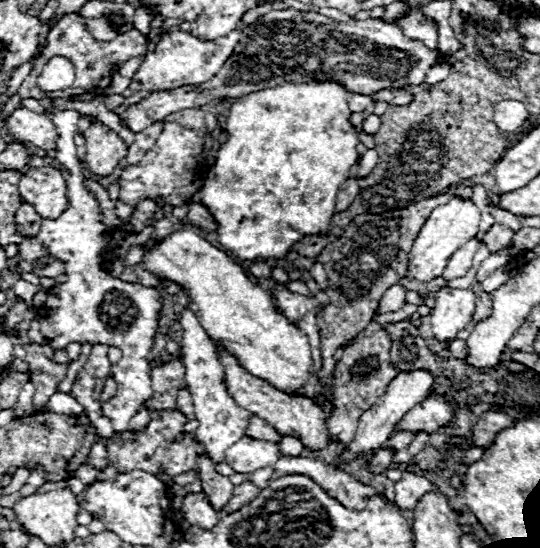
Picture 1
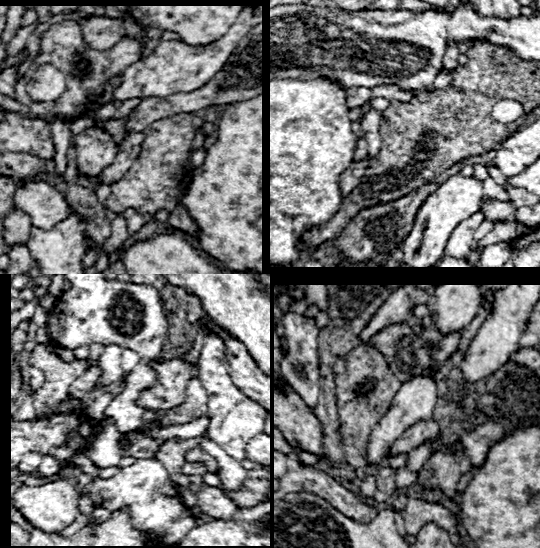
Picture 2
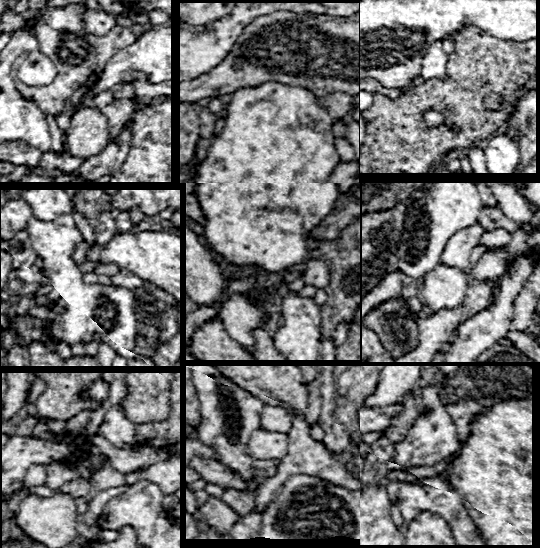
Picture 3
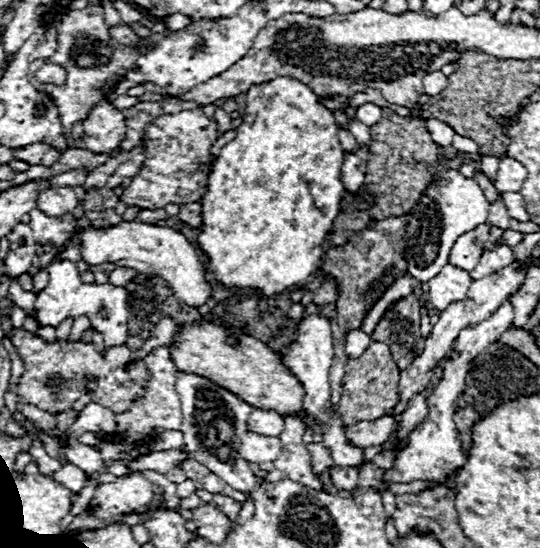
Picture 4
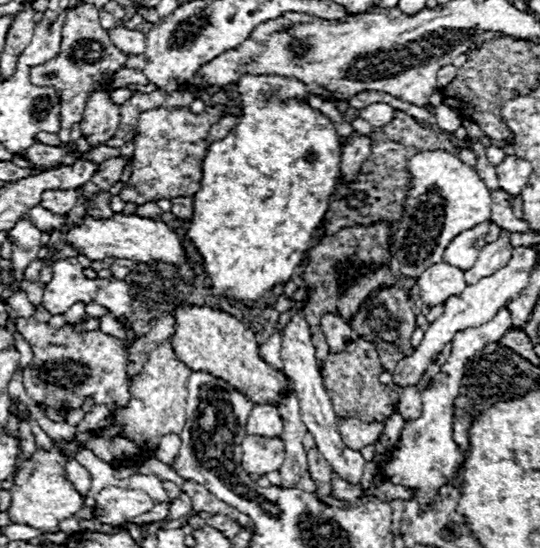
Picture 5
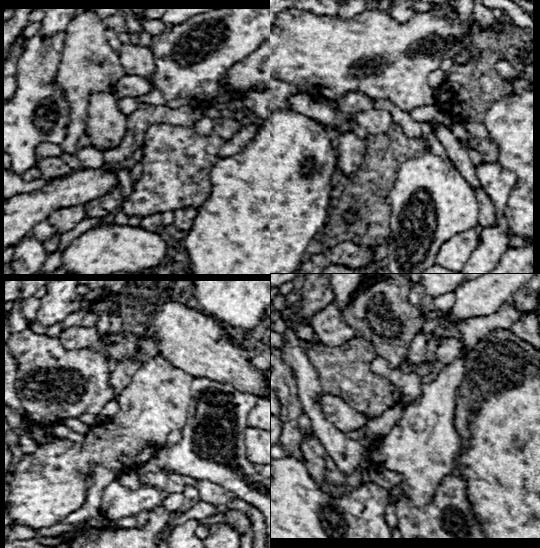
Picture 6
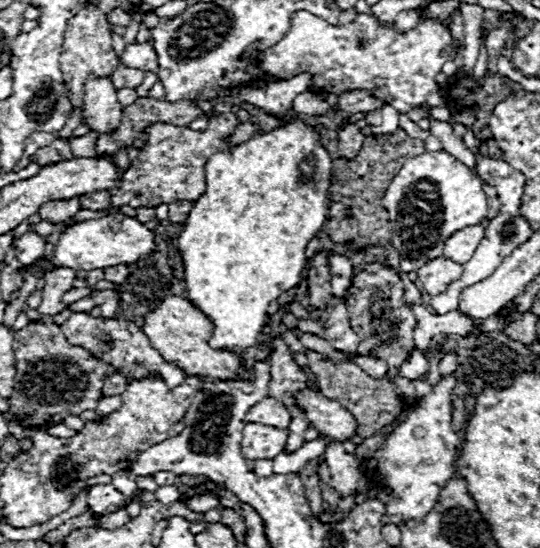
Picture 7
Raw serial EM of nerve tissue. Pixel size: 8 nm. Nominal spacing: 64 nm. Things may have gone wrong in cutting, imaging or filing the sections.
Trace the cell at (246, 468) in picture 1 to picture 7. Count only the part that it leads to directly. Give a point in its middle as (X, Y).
(260, 441)

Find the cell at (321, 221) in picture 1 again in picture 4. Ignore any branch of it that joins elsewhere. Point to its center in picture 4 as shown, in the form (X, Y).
(272, 192)

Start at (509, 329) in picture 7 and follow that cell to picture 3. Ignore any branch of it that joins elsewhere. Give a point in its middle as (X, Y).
(523, 340)

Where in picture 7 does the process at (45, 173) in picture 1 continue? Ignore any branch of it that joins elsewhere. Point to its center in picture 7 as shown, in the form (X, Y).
(56, 212)

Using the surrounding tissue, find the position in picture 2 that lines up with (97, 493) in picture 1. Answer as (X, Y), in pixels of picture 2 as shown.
(102, 484)

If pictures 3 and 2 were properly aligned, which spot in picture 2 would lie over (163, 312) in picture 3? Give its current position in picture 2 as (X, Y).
(184, 309)

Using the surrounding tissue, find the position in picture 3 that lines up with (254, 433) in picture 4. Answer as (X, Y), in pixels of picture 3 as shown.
(266, 427)

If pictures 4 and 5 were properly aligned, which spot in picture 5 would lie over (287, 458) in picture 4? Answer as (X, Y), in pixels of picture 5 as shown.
(289, 466)

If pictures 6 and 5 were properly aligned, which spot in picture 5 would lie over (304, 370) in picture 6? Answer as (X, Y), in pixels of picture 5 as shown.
(310, 381)

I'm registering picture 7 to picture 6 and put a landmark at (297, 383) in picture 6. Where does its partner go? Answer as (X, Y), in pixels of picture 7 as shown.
(305, 395)

